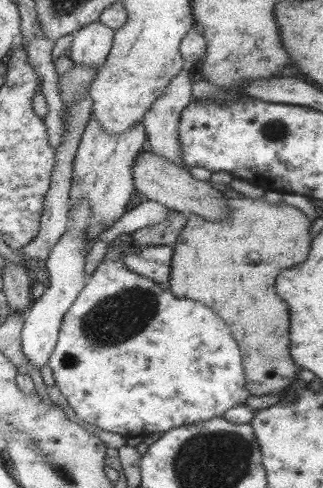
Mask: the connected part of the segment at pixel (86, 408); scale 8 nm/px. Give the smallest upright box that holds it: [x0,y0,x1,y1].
[49,243,250,438]

